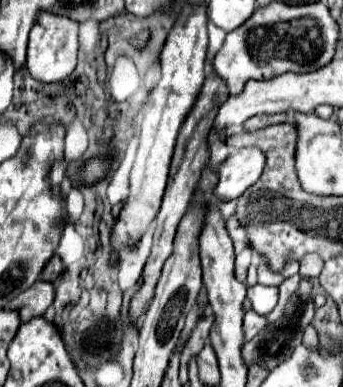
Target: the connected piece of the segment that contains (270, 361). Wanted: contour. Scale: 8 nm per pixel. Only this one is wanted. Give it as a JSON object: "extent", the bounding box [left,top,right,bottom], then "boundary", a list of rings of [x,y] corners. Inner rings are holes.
{"extent":[243,279,315,369],"boundary":[[[301,279],[299,281],[299,289],[289,297],[287,305],[285,305],[285,311],[283,311],[283,317],[273,323],[273,325],[267,325],[261,333],[257,333],[251,341],[245,341],[243,343],[243,359],[245,359],[245,365],[251,367],[251,365],[261,365],[265,369],[273,369],[277,367],[279,363],[285,361],[287,355],[291,355],[291,351],[303,343],[303,331],[305,327],[311,323],[313,315],[315,315],[315,303],[313,303],[313,283],[311,279]]]}

